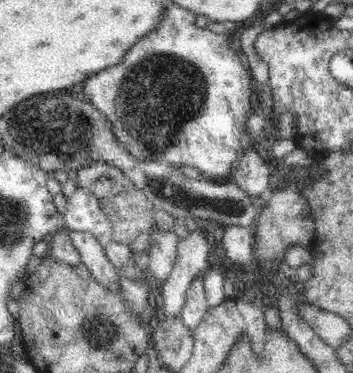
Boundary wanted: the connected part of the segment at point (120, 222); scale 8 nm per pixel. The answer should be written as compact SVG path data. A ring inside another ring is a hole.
M103 160L91 162L77 170L78 174L74 179L77 187L89 188L98 199L100 207L111 222L114 241L129 246L133 253L144 253L149 245L149 235L156 225L154 222L156 210L145 192L137 188L131 179L121 172L121 168L111 166Z

